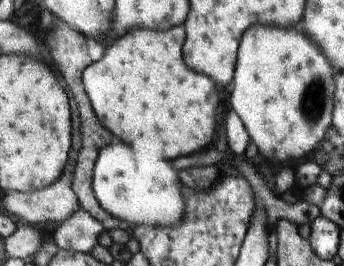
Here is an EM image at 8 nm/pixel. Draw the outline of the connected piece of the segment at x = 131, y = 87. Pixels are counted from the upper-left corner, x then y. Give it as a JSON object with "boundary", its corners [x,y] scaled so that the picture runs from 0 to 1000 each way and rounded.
{"boundary":[[[532,90],[503,105],[488,105],[485,113],[392,102],[387,113],[369,117],[358,135],[337,139],[320,154],[320,162],[308,165],[305,203],[299,203],[294,226],[265,241],[241,271],[241,327],[247,331],[247,346],[253,346],[253,365],[259,368],[265,402],[282,444],[299,459],[299,474],[305,474],[328,511],[323,534],[311,549],[299,549],[294,564],[305,564],[305,556],[317,556],[317,549],[328,549],[328,541],[358,534],[358,541],[369,541],[381,564],[410,571],[416,586],[427,586],[427,594],[439,594],[439,602],[462,602],[462,594],[468,594],[468,602],[485,602],[485,609],[497,609],[497,624],[515,624],[515,617],[503,617],[503,609],[520,602],[520,594],[544,594],[544,586],[590,579],[590,571],[578,571],[578,564],[590,564],[590,556],[602,564],[602,586],[608,586],[608,564],[613,564],[613,556],[602,556],[602,549],[613,549],[619,511],[625,511],[631,323],[625,323],[625,308],[619,308],[613,293],[602,293],[602,286],[590,286],[590,278],[567,278],[561,263],[549,263],[549,256],[538,248],[538,233],[532,233],[532,195],[526,195],[526,180],[532,180],[532,150],[538,150],[538,105]]]}

